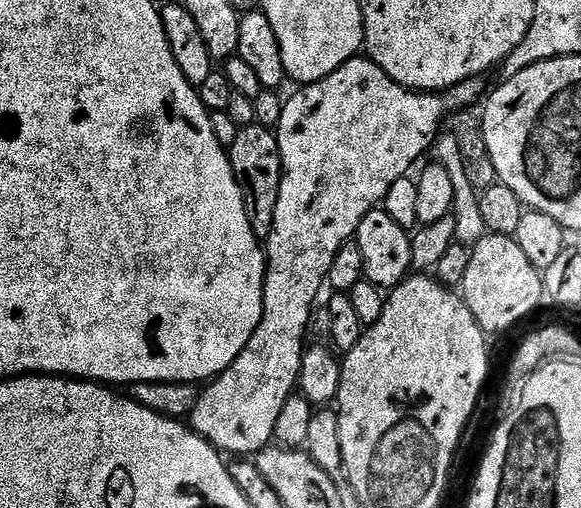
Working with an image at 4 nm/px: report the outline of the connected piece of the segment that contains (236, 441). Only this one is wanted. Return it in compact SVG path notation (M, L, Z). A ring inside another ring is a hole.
M357 56L350 59L346 64L342 64L342 68L330 72L330 76L326 76L317 82L309 82L301 85L299 89L297 89L300 91L298 91L292 99L289 97L287 101L285 101L280 122L274 128L281 154L283 174L281 176L280 191L278 192L277 208L274 209L272 231L266 239L266 269L264 272L262 320L258 320L258 328L254 328L254 336L250 336L246 348L242 348L242 352L234 360L234 364L230 364L230 368L226 368L221 374L217 374L215 378L211 379L211 381L199 391L196 399L196 407L192 409L190 415L191 429L195 430L196 433L206 439L207 442L212 443L217 450L223 452L225 455L232 454L228 456L255 456L262 447L269 445L269 443L276 438L276 425L278 424L278 416L282 416L282 404L286 404L286 400L297 389L300 380L302 356L306 349L304 337L307 336L308 325L312 322L312 305L315 304L316 297L320 294L320 289L325 289L328 273L330 272L330 264L334 264L334 256L338 252L338 248L342 248L342 244L346 244L355 239L358 224L362 224L362 216L366 216L366 212L377 209L377 207L383 203L386 192L390 192L390 184L394 184L394 180L405 177L405 175L411 171L408 169L410 169L427 150L429 153L429 151L433 149L434 143L442 130L440 125L443 124L444 120L446 122L450 112L467 111L469 108L475 107L474 104L476 101L479 103L481 99L485 97L486 89L484 90L484 81L485 79L483 77L462 80L462 84L452 86L444 93L413 92L404 86L400 86L394 80L390 80L390 76L386 76L386 72L382 72L382 68L378 68L378 64L374 64L371 58L367 56Z

